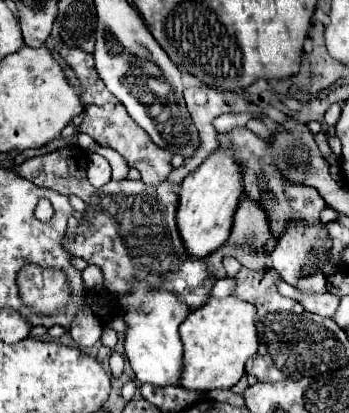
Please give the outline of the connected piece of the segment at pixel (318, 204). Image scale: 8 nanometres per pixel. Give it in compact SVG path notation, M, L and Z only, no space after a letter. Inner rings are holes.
M235 127L229 133L219 133L217 141L221 147L227 147L233 151L235 161L241 167L241 175L243 175L243 187L245 193L263 205L263 209L269 215L269 223L271 223L271 231L275 233L275 237L281 237L287 221L289 219L303 219L305 223L313 225L319 223L319 213L325 207L325 201L319 197L319 193L311 187L303 187L303 185L291 185L289 181L285 181L277 169L273 169L273 161L271 161L271 153L269 153L269 145L259 139L255 133L251 133L247 127Z

